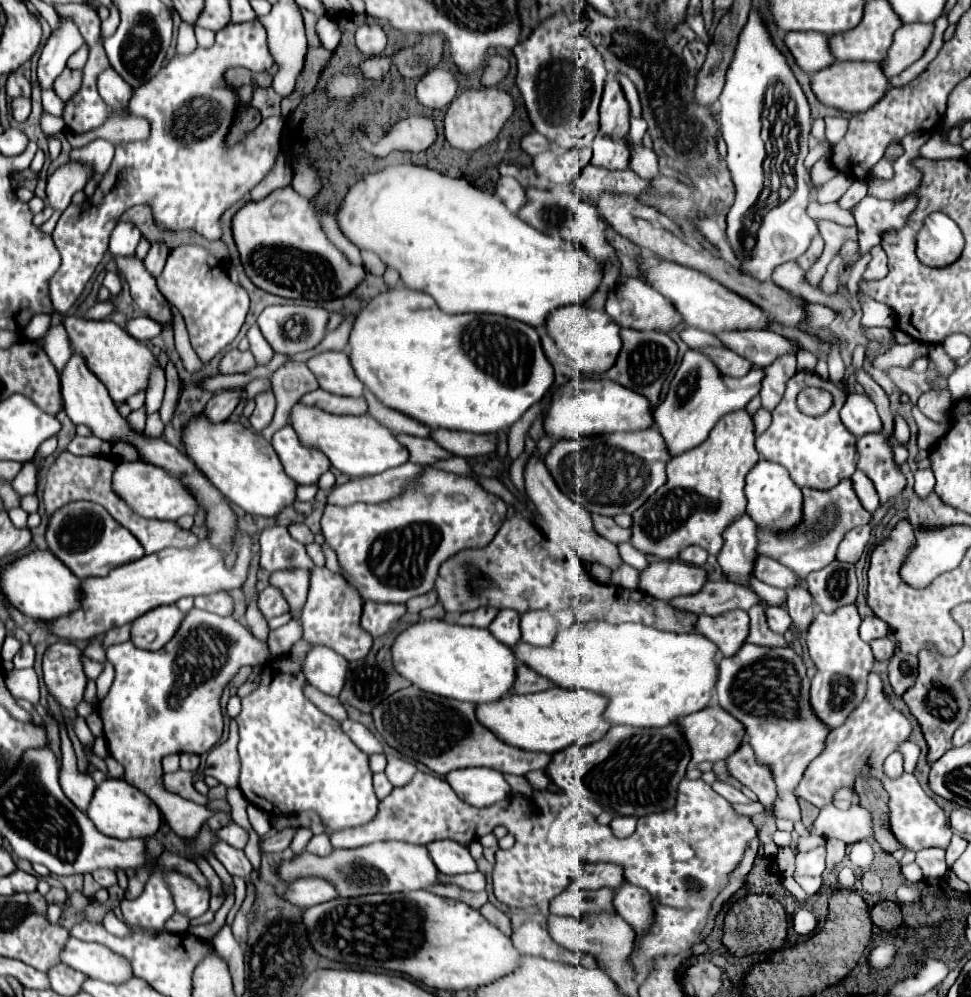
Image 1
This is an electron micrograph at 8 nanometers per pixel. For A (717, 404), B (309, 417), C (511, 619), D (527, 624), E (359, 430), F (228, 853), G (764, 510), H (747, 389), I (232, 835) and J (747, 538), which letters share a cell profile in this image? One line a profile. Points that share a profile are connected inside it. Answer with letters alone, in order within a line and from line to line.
A H
B E
C
D
F
G
I
J

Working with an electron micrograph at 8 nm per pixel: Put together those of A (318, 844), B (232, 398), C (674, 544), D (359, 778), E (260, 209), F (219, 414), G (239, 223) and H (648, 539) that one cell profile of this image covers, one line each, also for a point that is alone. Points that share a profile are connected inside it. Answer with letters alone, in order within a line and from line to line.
A
B F
C H
D
E G

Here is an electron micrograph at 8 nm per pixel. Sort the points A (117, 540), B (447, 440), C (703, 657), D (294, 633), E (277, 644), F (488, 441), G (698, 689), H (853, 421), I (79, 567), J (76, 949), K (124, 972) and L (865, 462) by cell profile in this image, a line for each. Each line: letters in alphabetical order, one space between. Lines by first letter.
A I
B F
C G
D E
H
J K
L

